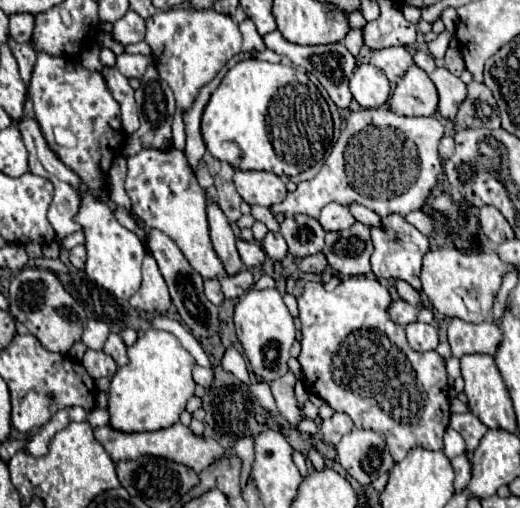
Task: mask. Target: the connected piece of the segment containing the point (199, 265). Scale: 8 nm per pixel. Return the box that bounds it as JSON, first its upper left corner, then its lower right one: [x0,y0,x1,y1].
[126,148,226,280]

